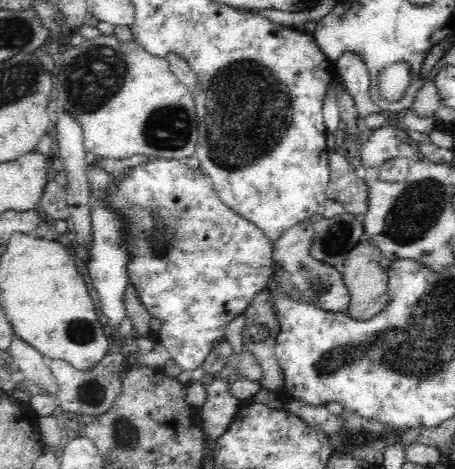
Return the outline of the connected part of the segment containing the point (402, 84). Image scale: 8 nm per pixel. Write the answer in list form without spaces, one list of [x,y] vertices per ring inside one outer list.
[[[397,62],[385,66],[378,76],[380,81],[380,93],[382,98],[390,102],[398,102],[407,90],[407,86],[411,80],[410,64]]]

